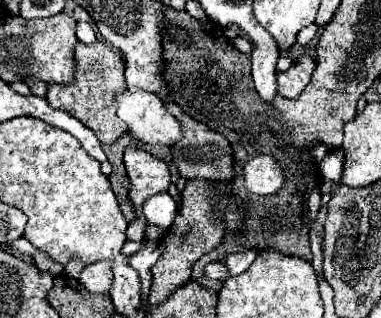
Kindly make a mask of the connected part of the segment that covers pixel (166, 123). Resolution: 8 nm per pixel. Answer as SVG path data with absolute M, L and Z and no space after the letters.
M144 90L118 92L114 96L116 114L126 122L128 132L146 144L174 146L180 140L182 130L178 120L166 112L162 100Z

